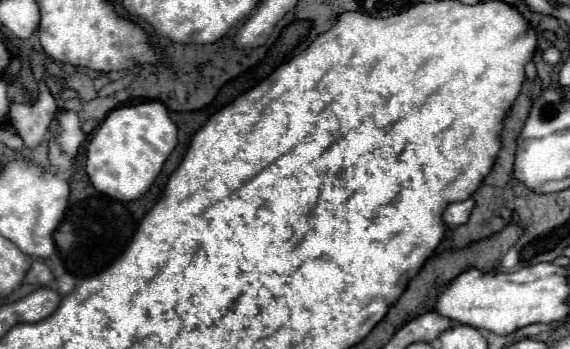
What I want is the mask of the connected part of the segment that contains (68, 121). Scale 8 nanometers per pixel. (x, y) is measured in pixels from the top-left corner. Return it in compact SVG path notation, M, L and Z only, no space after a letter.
M63 111L59 115L59 137L57 143L61 145L61 149L69 155L77 155L77 147L83 145L83 131L81 131L81 123L75 111Z

